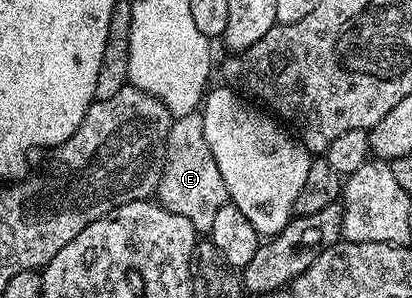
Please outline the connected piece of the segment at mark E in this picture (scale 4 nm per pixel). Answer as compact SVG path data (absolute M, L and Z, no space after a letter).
M197 112L176 117L166 132L165 167L161 170L155 196L167 210L183 214L199 234L208 234L211 222L215 222L215 214L219 214L219 206L229 200L223 174L219 174L219 166L207 146L207 138L203 138L203 122Z

